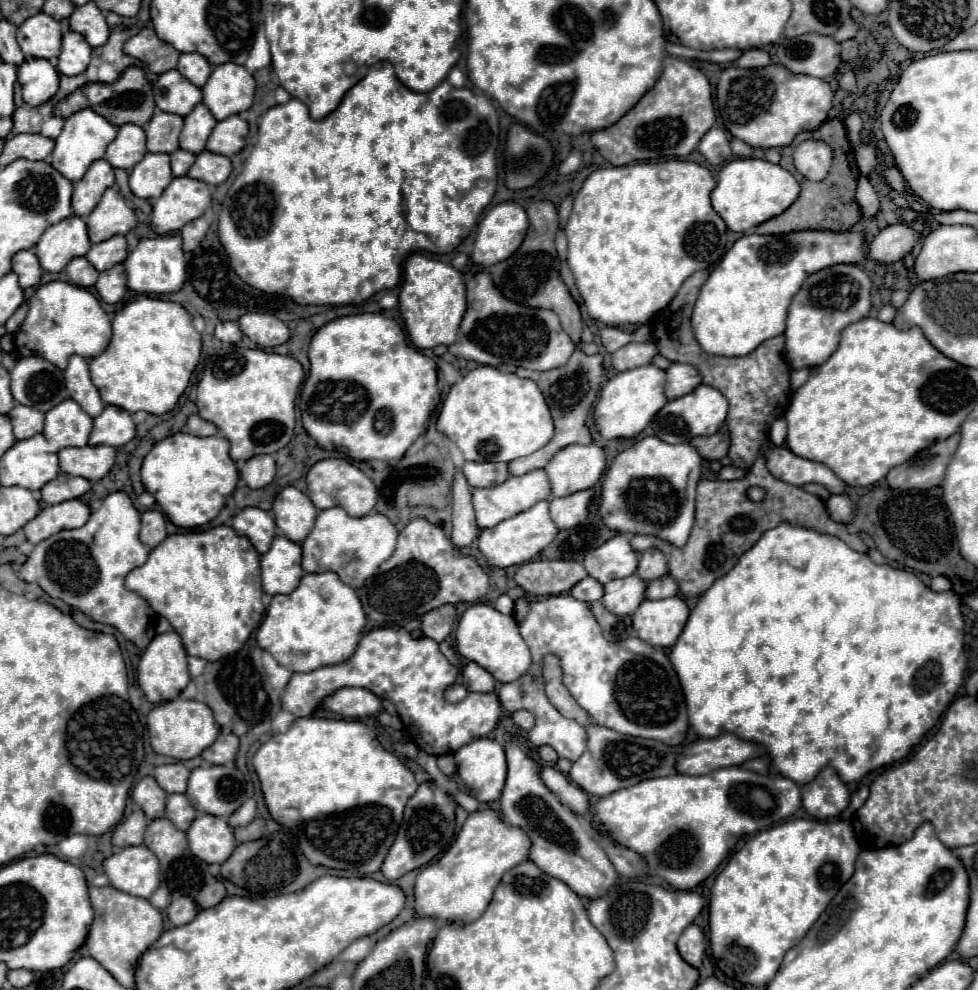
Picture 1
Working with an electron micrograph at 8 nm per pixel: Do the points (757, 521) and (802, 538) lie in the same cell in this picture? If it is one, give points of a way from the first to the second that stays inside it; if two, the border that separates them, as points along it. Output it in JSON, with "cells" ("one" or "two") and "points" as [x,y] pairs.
{"cells":"two","points":[[751,548],[758,542],[762,533],[777,527],[780,523],[784,523],[784,521],[802,526],[803,528],[814,528],[818,533],[830,535]]}

